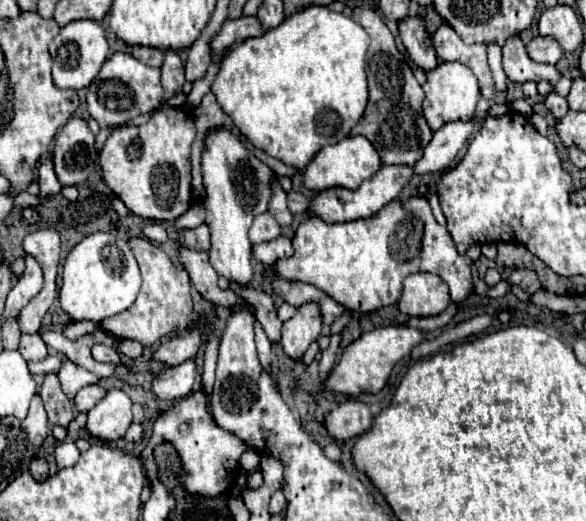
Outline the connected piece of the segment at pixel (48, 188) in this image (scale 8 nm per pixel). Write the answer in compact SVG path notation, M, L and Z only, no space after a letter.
M47 159L41 163L39 171L37 171L37 183L39 183L39 199L43 201L45 197L51 197L51 195L57 195L61 191L61 183L53 171L53 161Z

